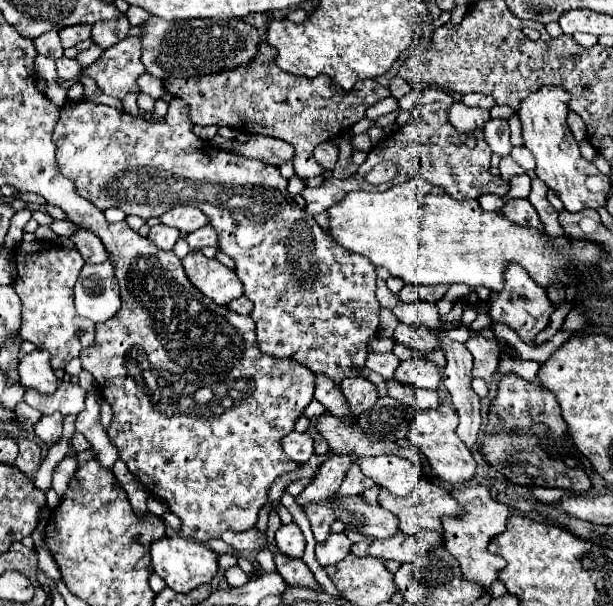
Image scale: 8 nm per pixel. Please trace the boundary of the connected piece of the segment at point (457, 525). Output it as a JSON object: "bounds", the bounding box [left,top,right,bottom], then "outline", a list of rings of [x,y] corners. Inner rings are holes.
{"bounds":[442,485,508,589],"outline":[[[478,485],[478,487],[464,487],[464,489],[454,489],[450,491],[452,497],[460,503],[462,507],[462,515],[456,517],[444,517],[442,519],[442,527],[444,527],[444,541],[446,541],[446,549],[458,559],[464,575],[472,581],[478,581],[484,585],[484,589],[490,589],[490,585],[496,581],[498,571],[504,567],[504,559],[490,555],[488,553],[488,541],[498,535],[500,531],[504,531],[506,527],[506,519],[508,519],[508,507],[504,507],[502,503],[492,501],[490,491],[486,485]]]}

